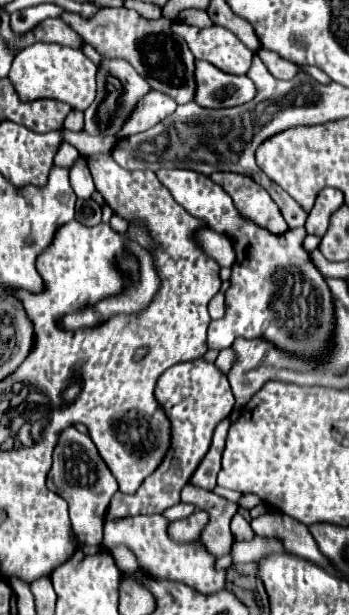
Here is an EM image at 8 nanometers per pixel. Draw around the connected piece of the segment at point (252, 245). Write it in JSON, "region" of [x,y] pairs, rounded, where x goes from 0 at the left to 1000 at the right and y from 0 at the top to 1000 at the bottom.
{"region":[[[453,275],[458,298],[487,307],[504,330],[544,350],[665,389],[682,424],[665,431],[659,470],[648,473],[648,512],[596,532],[596,564],[642,567],[676,548],[756,548],[779,561],[848,577],[923,577],[946,564],[951,545],[951,480],[928,450],[894,434],[883,408],[865,402],[877,372],[831,372],[814,382],[779,382],[739,366],[693,356],[665,324],[596,285],[544,275]]]}

